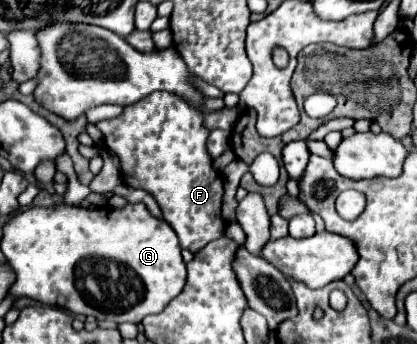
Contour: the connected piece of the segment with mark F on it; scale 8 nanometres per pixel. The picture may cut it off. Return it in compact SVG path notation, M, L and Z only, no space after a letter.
M162 90L162 92L152 92L150 96L138 100L132 106L126 106L124 116L98 122L96 128L102 132L104 144L112 152L116 152L122 162L124 184L128 184L132 188L142 188L156 198L164 220L176 230L182 248L186 248L194 254L200 248L204 248L210 240L224 236L226 222L220 214L224 186L222 186L220 174L212 166L212 156L208 156L206 142L208 142L210 130L204 128L204 112L200 108L190 106L184 98L180 98L172 92Z

